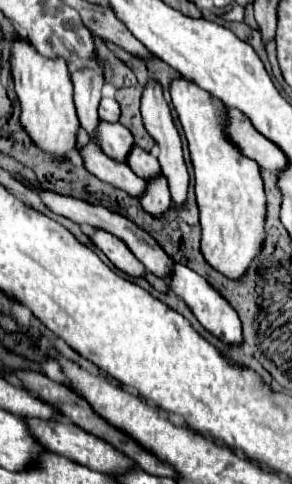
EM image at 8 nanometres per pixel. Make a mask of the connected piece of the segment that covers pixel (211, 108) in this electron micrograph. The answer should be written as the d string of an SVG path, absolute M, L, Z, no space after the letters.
M184 79L170 85L172 103L178 111L182 129L188 139L190 159L196 175L196 201L202 223L202 255L210 267L232 281L240 281L260 255L266 241L266 195L258 163L242 159L236 147L222 135L222 115L226 107L198 91Z

